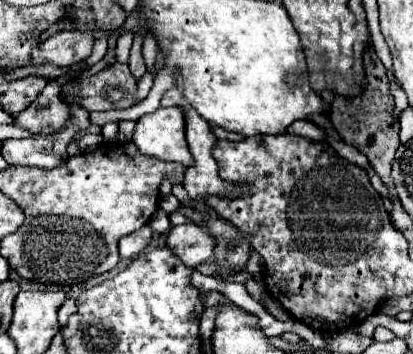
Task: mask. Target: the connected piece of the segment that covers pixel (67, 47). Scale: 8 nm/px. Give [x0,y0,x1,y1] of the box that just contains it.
[30,25,94,65]

